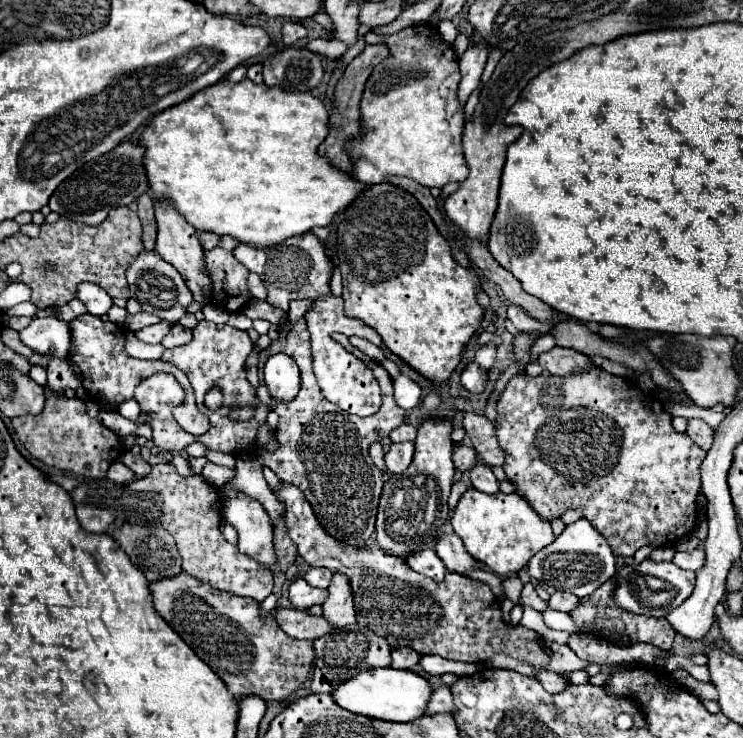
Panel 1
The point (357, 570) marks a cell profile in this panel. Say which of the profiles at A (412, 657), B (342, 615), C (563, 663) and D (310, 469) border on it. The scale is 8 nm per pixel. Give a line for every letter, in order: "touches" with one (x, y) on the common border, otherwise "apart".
A: touches (408, 646)
B: touches (352, 592)
C: touches (545, 651)
D: touches (317, 519)

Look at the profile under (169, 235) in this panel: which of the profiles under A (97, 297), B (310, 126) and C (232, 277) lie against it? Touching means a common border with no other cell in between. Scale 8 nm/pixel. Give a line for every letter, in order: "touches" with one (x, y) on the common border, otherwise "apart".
A: apart
B: touches (177, 212)
C: touches (209, 276)

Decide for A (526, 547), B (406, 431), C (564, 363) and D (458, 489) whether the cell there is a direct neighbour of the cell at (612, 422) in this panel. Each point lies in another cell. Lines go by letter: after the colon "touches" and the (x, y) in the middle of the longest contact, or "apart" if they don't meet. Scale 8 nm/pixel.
A: touches (532, 508)
B: apart
C: touches (568, 374)
D: apart

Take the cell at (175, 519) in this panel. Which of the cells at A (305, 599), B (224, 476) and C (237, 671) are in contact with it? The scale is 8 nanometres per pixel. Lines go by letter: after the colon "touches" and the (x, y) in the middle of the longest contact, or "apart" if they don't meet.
A: apart
B: touches (210, 482)
C: touches (219, 589)

